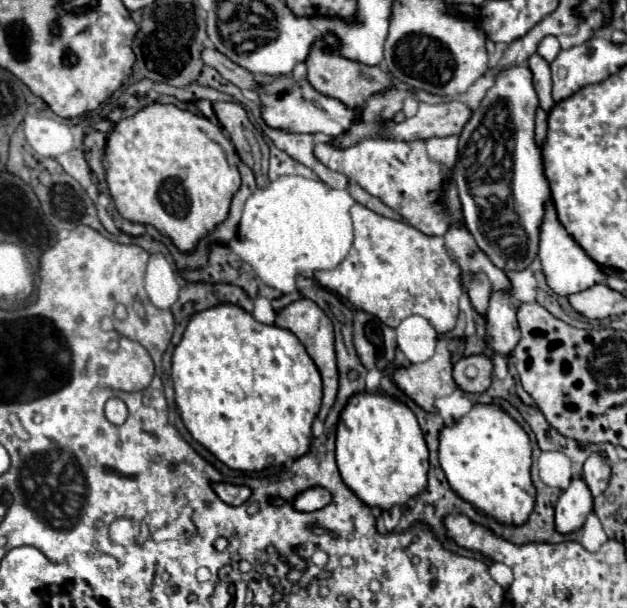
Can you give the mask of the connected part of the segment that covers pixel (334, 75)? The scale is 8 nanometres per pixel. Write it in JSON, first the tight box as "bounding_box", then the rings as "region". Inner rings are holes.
{"bounding_box":[304,33,392,107],"region":[[[328,33],[322,39],[318,39],[312,45],[312,49],[310,49],[304,63],[308,67],[308,75],[306,75],[308,83],[316,91],[320,91],[322,95],[336,97],[342,103],[346,103],[348,107],[360,107],[372,93],[384,91],[384,89],[388,89],[392,85],[388,81],[388,77],[380,71],[380,67],[370,67],[370,65],[352,61],[352,59],[346,59],[346,57],[334,53],[334,33]]]}

